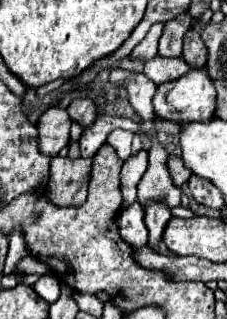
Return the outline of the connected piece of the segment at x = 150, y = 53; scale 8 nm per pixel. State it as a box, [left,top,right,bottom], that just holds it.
[132,22,164,60]

